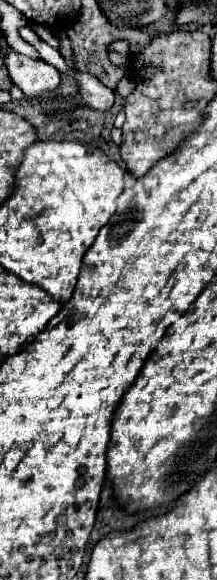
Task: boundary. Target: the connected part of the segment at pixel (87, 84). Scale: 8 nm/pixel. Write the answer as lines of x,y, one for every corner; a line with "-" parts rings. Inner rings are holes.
76,71
76,79
86,105
90,105
96,111
108,111
114,105
114,91
102,85
98,79
94,79
94,75

